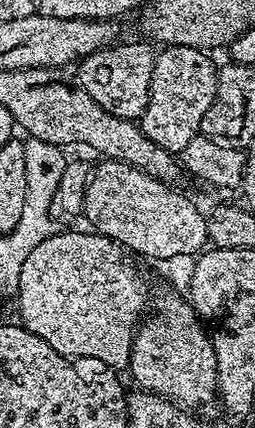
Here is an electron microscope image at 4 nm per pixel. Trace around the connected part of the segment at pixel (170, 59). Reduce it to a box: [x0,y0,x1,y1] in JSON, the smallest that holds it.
[139,46,218,153]

